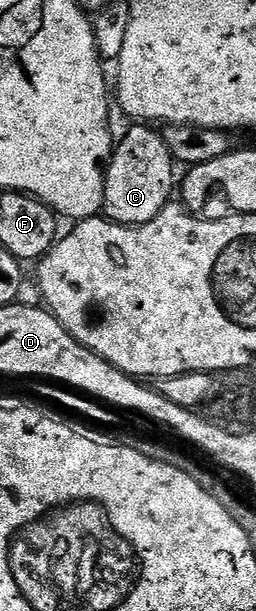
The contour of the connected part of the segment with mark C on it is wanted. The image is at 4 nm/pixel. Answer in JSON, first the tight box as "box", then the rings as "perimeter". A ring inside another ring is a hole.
{"box":[103,122,178,226],"perimeter":[[[144,122],[133,123],[131,127],[132,129],[125,134],[124,141],[121,144],[119,141],[115,145],[112,160],[106,165],[106,190],[104,191],[103,215],[107,219],[113,220],[116,224],[139,226],[139,224],[145,224],[154,218],[158,218],[160,211],[173,199],[174,185],[178,180],[178,172],[176,176],[177,165],[174,163],[172,150],[168,147],[168,142],[163,131],[155,132],[152,129],[155,127],[149,126]]]}

